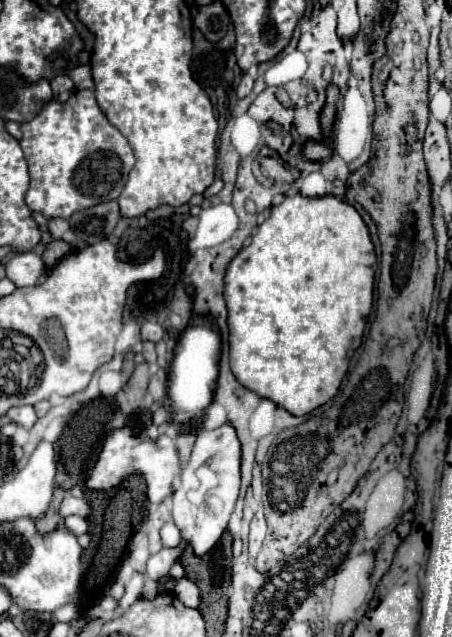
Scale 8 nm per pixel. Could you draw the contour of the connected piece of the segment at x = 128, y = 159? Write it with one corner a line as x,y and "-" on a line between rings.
74,91
66,103
52,99
32,121
22,123
20,131
30,173
26,205
32,211
68,219
74,211
120,197
136,159
124,135
106,119
94,91

